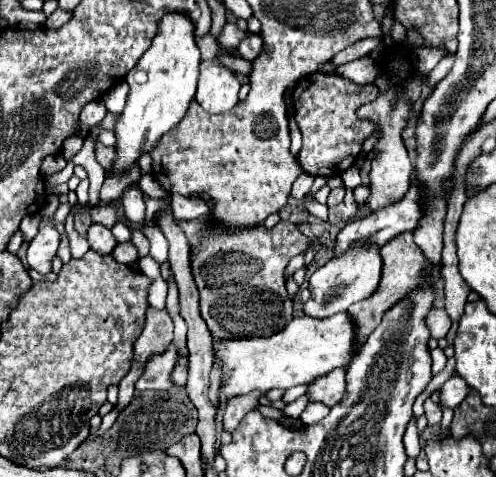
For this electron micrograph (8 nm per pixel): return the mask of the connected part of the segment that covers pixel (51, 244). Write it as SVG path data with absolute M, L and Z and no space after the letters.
M58 197L48 199L46 207L40 211L38 235L30 241L30 247L28 247L28 265L36 269L40 275L50 273L50 261L56 255L56 249L60 245L60 233L52 223L58 205L60 205Z

